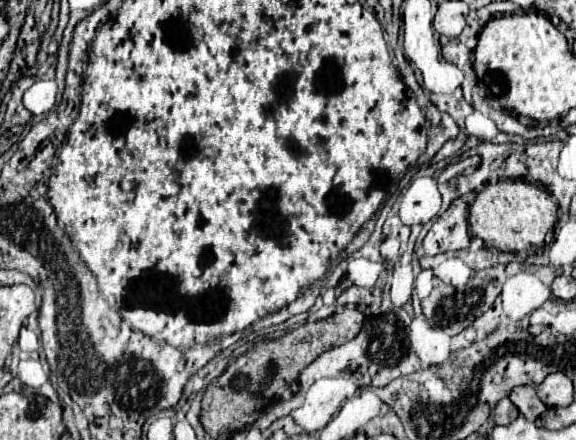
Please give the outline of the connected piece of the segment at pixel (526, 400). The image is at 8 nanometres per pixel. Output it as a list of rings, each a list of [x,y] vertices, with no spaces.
[[[515,386],[515,388],[511,390],[509,398],[511,398],[511,402],[519,408],[519,412],[521,412],[527,420],[531,420],[531,422],[535,422],[535,420],[547,410],[547,406],[537,398],[533,386]]]

